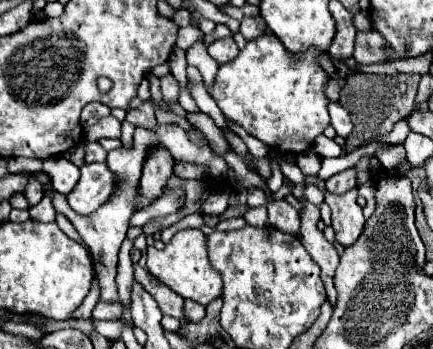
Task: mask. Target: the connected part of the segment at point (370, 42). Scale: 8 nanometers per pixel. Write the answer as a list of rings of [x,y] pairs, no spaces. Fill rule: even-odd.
[[[376,30],[358,32],[352,56],[358,64],[384,62],[386,60],[386,56],[384,56],[384,38]]]

